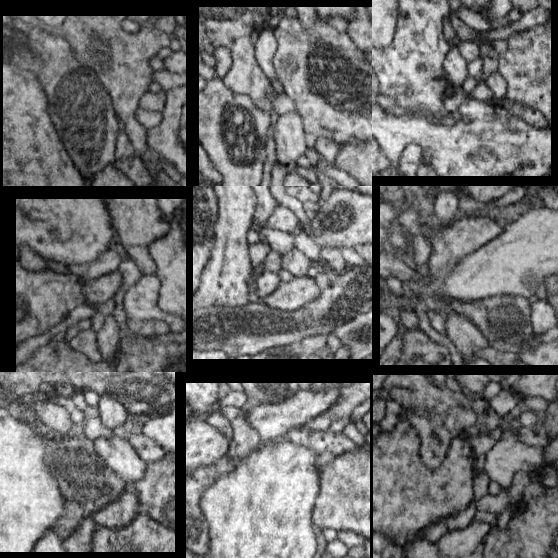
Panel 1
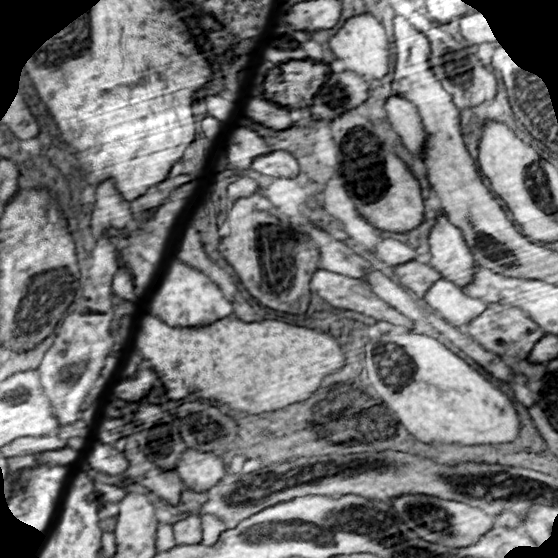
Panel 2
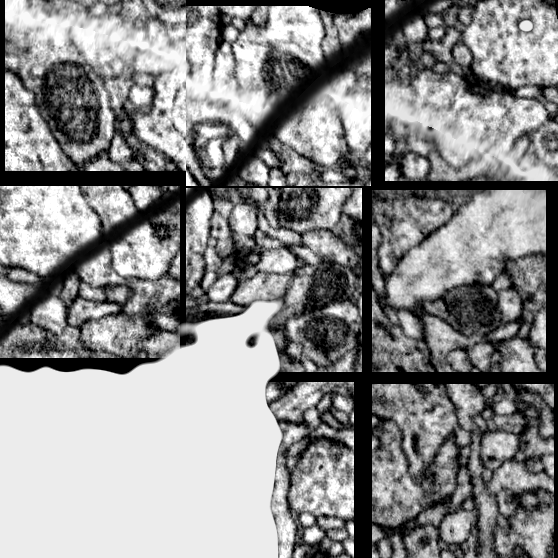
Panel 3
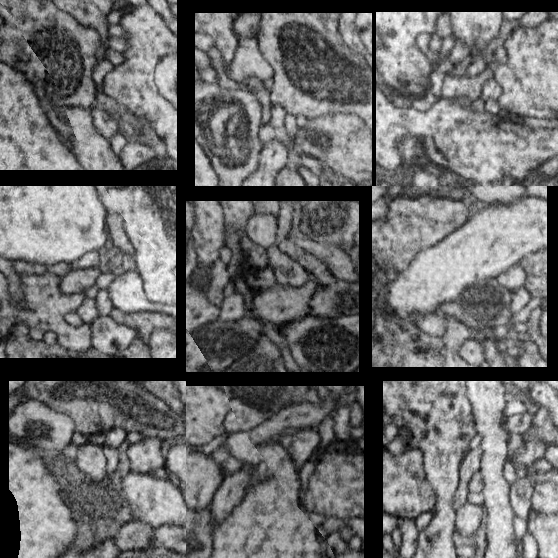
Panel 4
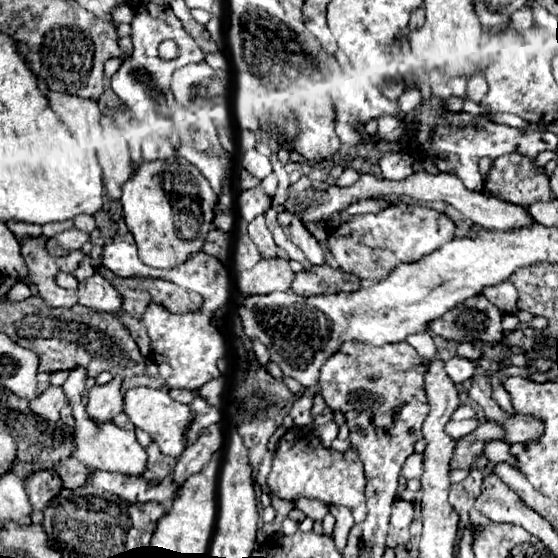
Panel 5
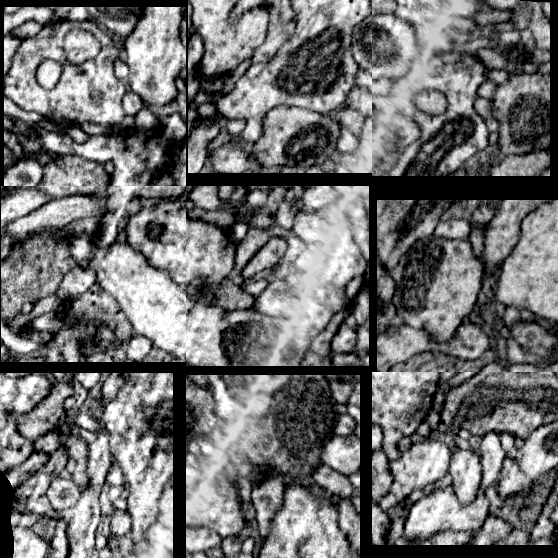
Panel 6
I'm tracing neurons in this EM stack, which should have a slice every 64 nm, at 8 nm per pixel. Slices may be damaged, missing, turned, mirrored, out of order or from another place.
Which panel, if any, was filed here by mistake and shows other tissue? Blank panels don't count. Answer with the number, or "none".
2

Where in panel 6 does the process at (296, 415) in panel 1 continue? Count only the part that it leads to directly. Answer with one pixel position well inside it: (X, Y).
(345, 454)

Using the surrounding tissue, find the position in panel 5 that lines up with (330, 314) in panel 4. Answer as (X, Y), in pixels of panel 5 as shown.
(302, 296)

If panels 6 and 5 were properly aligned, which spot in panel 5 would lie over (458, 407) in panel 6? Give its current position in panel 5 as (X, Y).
(120, 350)

